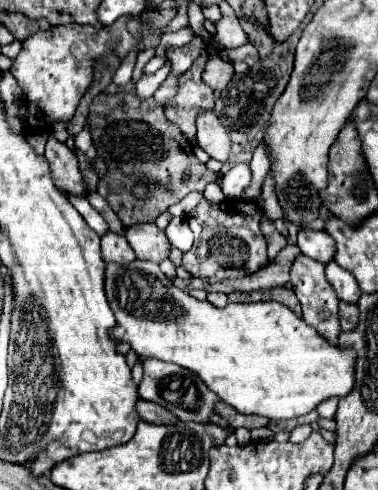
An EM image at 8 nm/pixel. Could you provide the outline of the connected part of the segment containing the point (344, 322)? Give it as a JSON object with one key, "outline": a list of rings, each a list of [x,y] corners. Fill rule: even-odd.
{"outline":[[[340,302],[340,326],[344,332],[350,332],[352,328],[356,328],[356,320],[358,320],[360,310],[356,308],[356,304],[348,304],[348,302]]]}

